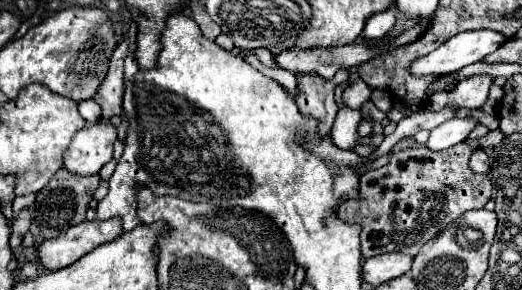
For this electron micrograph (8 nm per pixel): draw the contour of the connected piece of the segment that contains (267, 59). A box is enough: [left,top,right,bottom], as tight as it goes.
[241,48,280,69]

